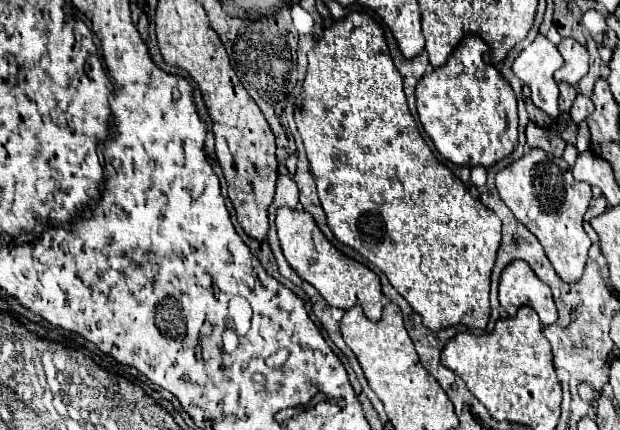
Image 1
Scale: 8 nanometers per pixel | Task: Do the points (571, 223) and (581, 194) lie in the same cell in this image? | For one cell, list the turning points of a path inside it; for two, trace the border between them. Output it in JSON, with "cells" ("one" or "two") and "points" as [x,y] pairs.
{"cells":"one","points":[[581,209]]}

